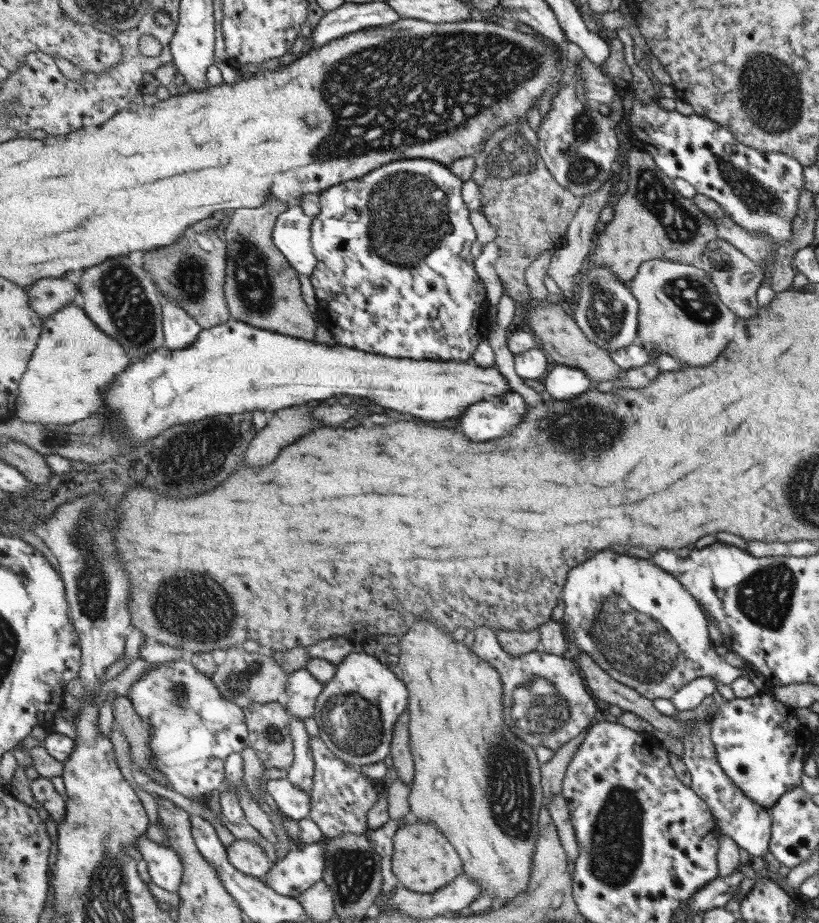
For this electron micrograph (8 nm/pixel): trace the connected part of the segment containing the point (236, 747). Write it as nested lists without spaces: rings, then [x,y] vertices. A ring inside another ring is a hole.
[[[184,656],[176,661],[150,664],[141,678],[137,680],[126,700],[131,698],[133,708],[137,709],[143,724],[149,729],[150,747],[154,754],[150,763],[168,780],[169,788],[191,801],[207,801],[206,794],[218,791],[222,794],[226,777],[226,760],[233,753],[240,753],[249,746],[250,730],[243,708],[224,698],[212,676],[197,672],[195,666]]]

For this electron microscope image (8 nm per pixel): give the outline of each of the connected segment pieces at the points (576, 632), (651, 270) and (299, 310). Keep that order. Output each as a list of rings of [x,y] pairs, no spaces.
[[[613,550],[597,554],[591,562],[571,570],[562,594],[564,616],[569,640],[584,650],[614,680],[633,688],[643,699],[671,699],[683,686],[700,677],[713,677],[723,685],[746,676],[746,668],[733,668],[714,651],[708,635],[708,620],[698,602],[674,575],[647,560],[621,556]]]
[[[653,259],[639,265],[638,276],[629,284],[639,305],[638,343],[647,350],[669,354],[682,365],[705,366],[722,354],[722,350],[737,332],[738,320],[720,301],[710,276],[697,265]]]
[[[269,196],[269,200],[260,208],[237,209],[234,212],[235,216],[231,218],[231,224],[228,224],[227,230],[225,230],[227,246],[231,246],[231,266],[227,266],[226,299],[233,319],[259,329],[313,341],[315,340],[315,329],[320,322],[315,322],[313,317],[316,314],[304,299],[299,271],[274,244],[273,239],[274,228],[279,216],[286,212],[288,208],[289,205],[283,200],[279,200],[275,196]]]

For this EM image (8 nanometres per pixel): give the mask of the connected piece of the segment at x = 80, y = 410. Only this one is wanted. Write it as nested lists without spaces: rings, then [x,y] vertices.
[[[68,304],[44,324],[43,334],[32,354],[30,364],[20,382],[16,416],[25,422],[39,424],[73,424],[95,414],[104,404],[104,390],[129,365],[131,358],[111,335],[99,329],[84,307]]]

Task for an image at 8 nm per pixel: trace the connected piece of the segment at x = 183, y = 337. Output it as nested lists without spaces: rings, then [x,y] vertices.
[[[158,289],[158,294],[164,312],[166,347],[173,350],[188,347],[201,334],[202,327],[171,296],[163,293],[161,289]]]

